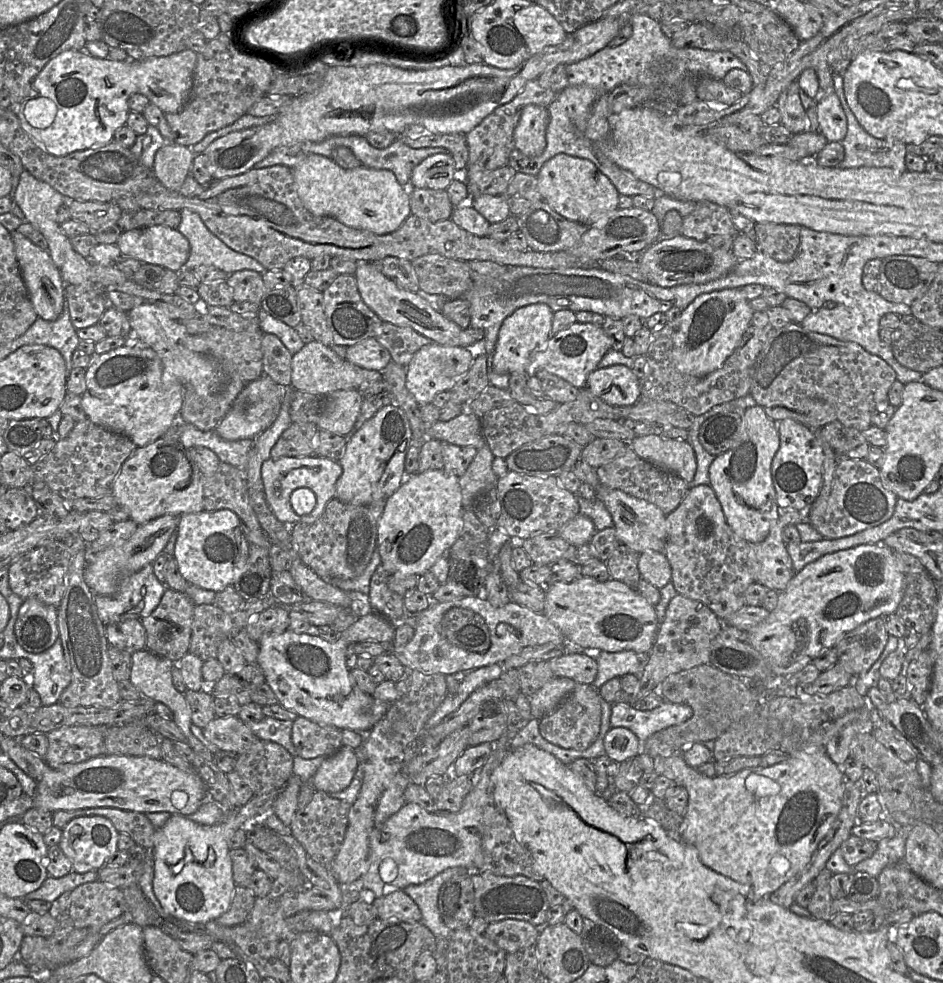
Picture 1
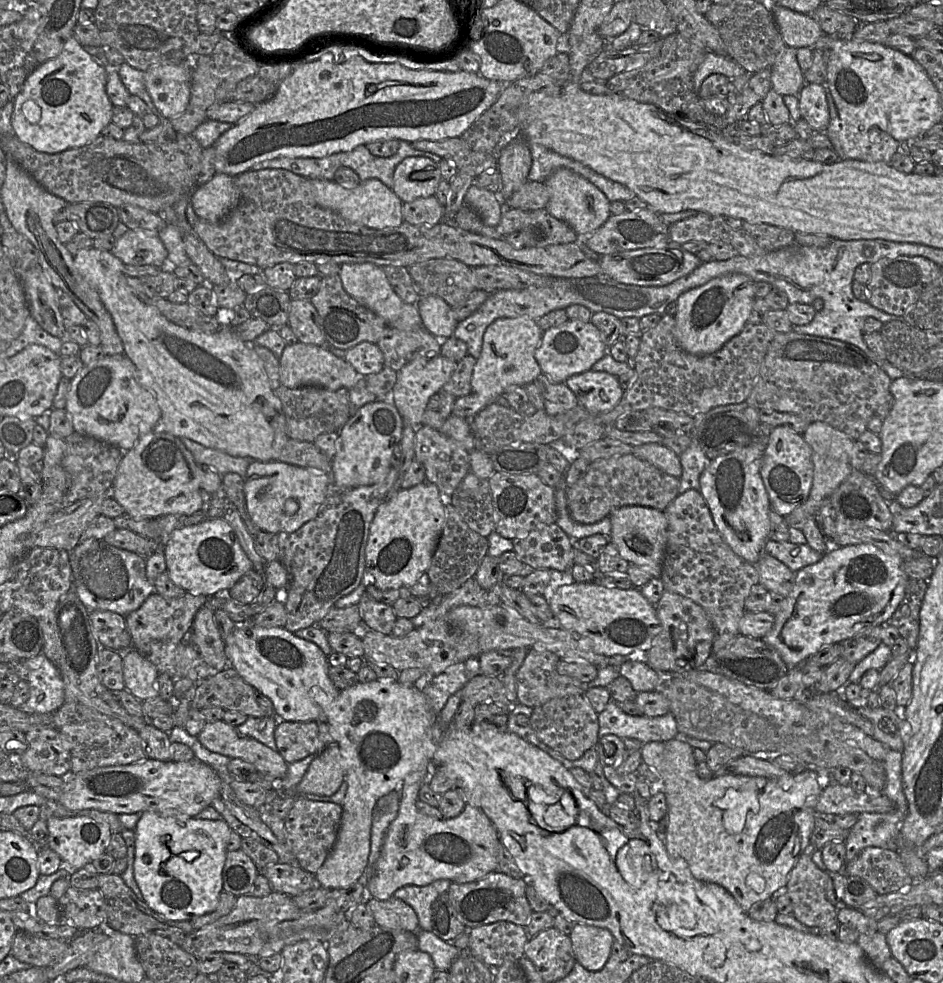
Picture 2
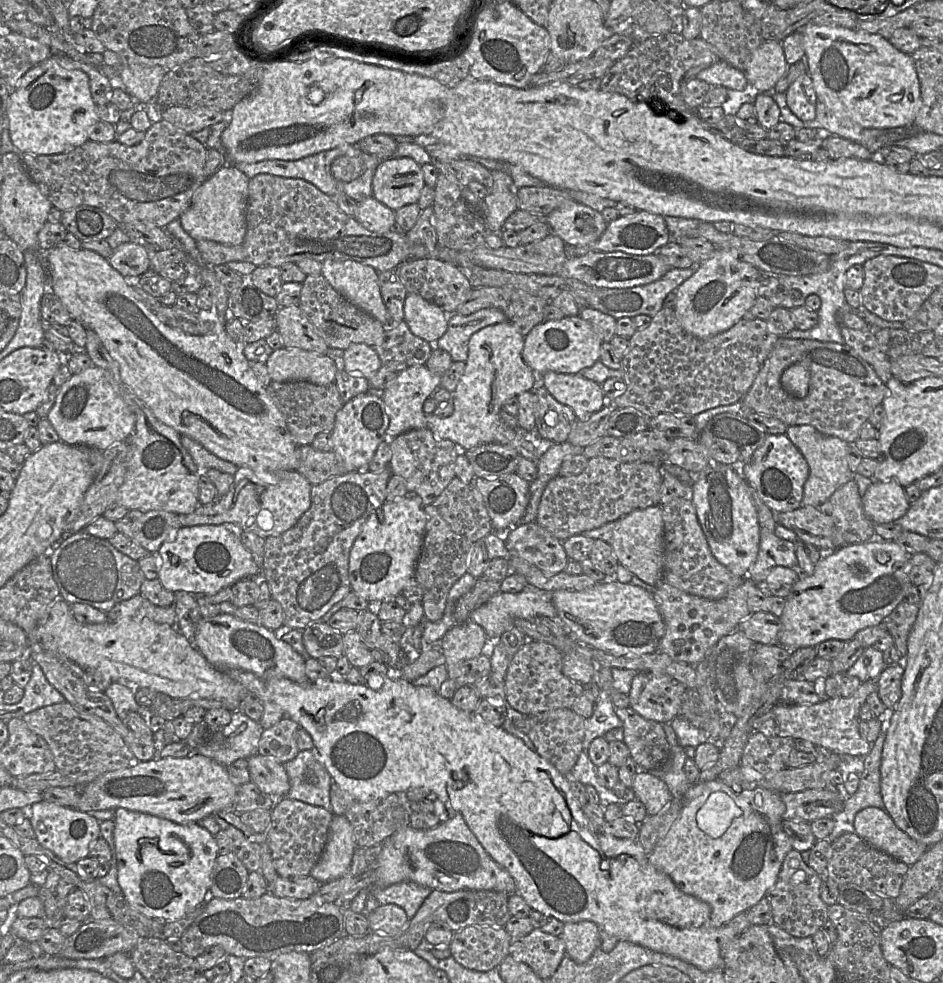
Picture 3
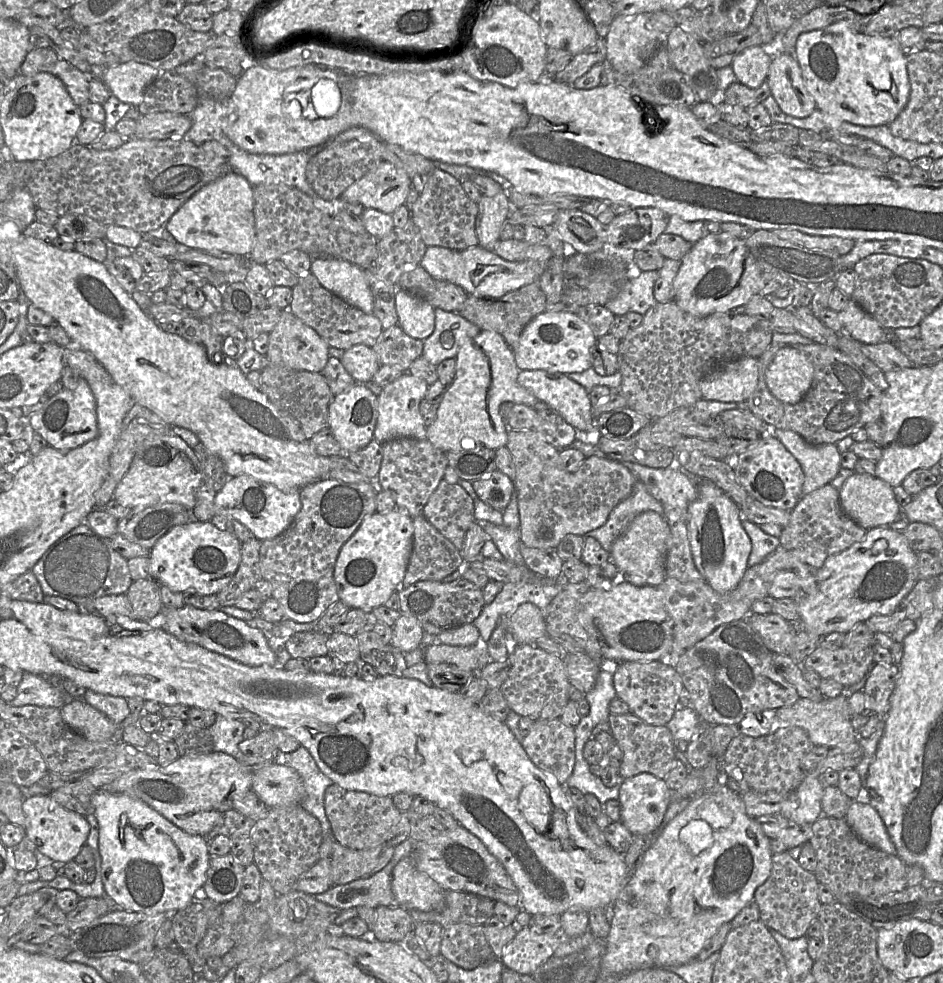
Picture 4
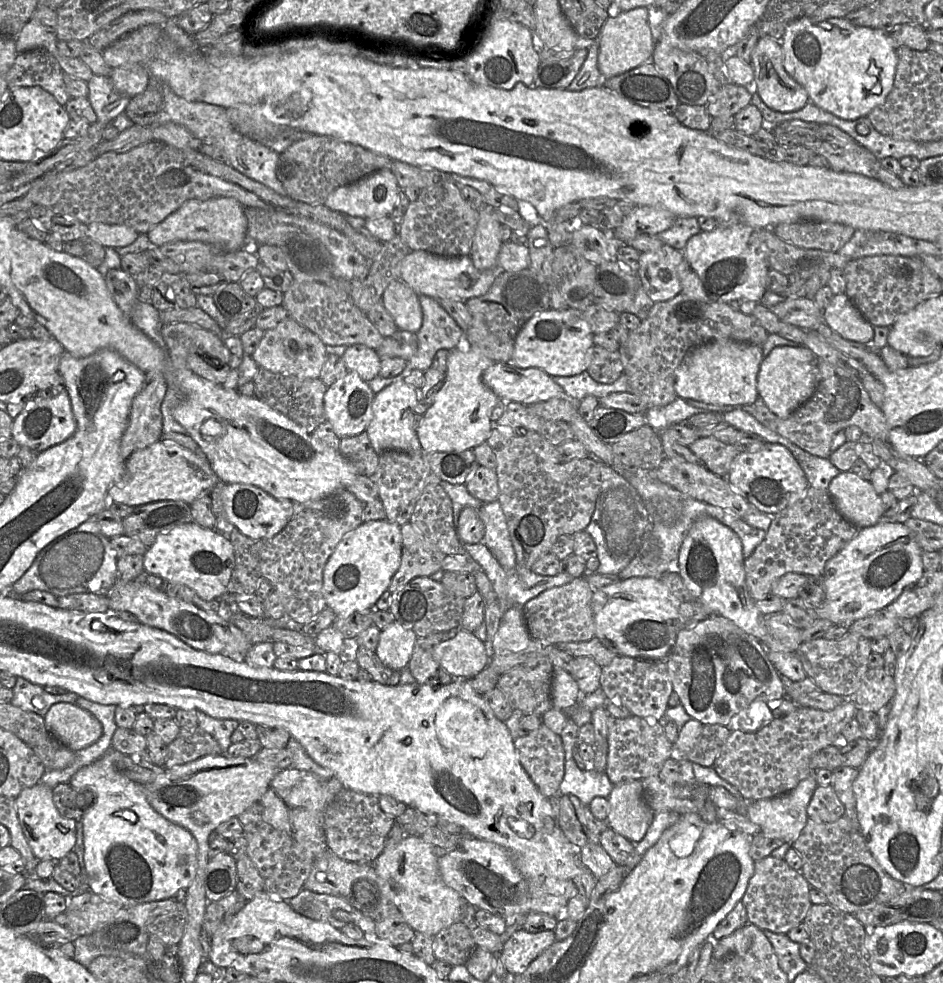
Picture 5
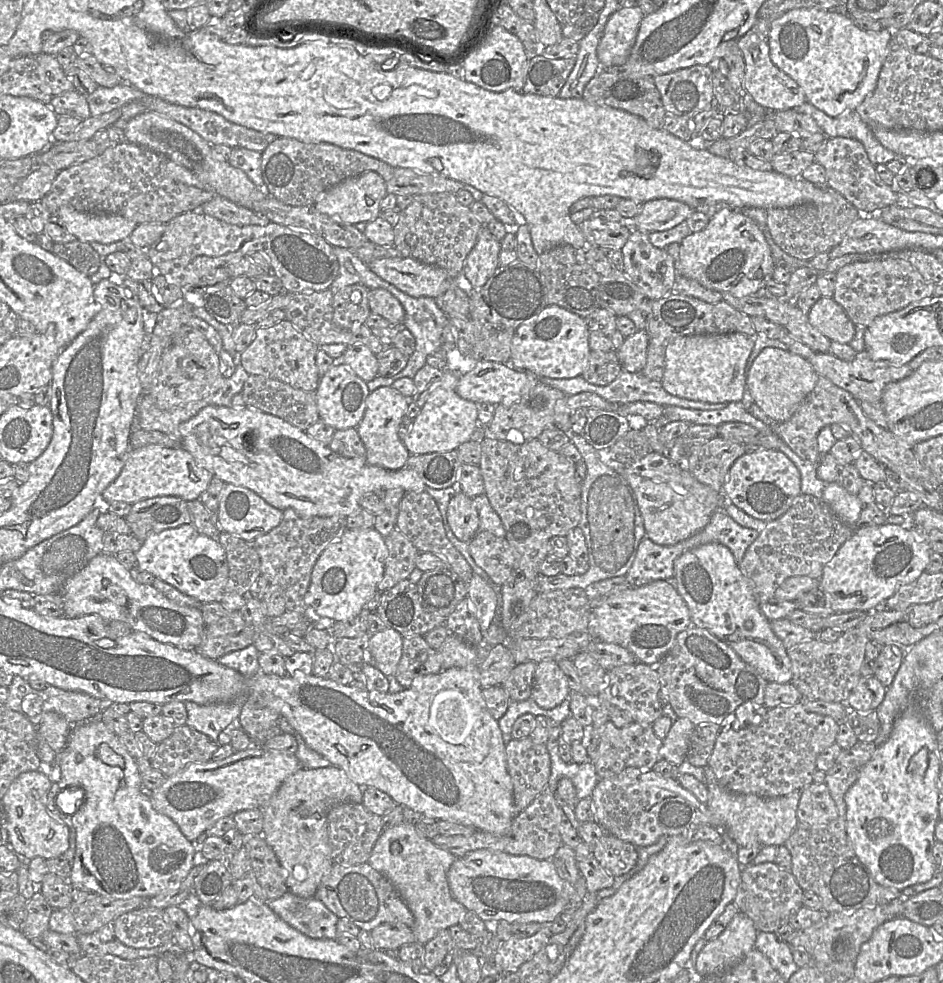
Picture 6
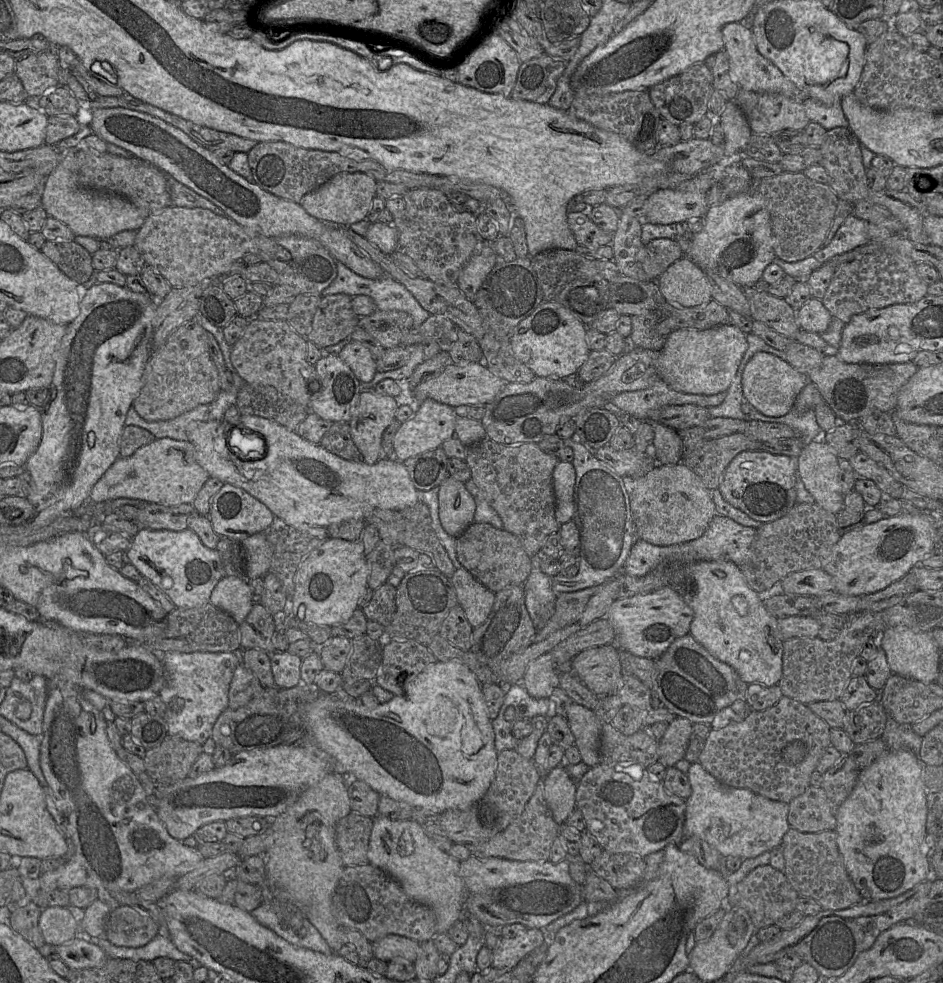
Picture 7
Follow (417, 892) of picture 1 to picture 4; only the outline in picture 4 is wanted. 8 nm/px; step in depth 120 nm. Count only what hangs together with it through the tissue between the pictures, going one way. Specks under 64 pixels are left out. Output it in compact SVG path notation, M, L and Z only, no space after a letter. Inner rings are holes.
M410 838L395 847L394 856L381 871L355 880L348 884L332 886L323 894L315 895L316 900L339 909L358 907L378 908L381 906L400 907L392 888L392 872L403 858L413 854L415 842Z

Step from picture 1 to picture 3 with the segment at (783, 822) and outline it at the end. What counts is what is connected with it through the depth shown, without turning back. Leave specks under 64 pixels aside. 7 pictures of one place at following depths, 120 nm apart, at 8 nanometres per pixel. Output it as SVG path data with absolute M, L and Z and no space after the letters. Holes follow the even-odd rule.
M674 746L670 748L670 756L665 764L650 771L666 783L672 797L681 799L683 805L666 835L648 854L648 860L669 876L683 893L707 903L711 909L711 923L719 928L735 916L746 913L775 885L783 860L792 850L789 836L782 828L785 804L782 794L765 788L735 793L719 779L690 783L684 773L687 758L682 746Z

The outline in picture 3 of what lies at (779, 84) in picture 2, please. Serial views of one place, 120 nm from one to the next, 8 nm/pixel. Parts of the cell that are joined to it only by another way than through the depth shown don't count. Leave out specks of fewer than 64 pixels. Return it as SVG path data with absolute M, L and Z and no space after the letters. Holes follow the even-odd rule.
M769 40L764 41L752 54L744 74L750 86L763 93L775 87L788 67L782 43Z

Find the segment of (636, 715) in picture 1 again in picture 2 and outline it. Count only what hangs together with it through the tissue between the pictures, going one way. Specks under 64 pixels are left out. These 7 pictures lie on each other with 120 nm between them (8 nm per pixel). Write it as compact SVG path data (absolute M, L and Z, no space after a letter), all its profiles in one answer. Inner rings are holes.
M611 700L598 715L599 738L613 734L622 739L633 738L643 743L668 741L677 736L676 720L671 712L657 717L631 716Z

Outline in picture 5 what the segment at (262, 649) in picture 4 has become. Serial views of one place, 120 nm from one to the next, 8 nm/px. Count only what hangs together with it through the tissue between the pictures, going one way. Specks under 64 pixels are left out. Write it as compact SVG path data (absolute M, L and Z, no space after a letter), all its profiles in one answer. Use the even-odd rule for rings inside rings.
M135 580L118 581L106 594L111 610L127 611L133 614L139 623L170 633L195 650L242 662L252 646L243 632L224 618L226 608L222 609L222 613L206 612L191 603L169 596L162 589L155 589Z

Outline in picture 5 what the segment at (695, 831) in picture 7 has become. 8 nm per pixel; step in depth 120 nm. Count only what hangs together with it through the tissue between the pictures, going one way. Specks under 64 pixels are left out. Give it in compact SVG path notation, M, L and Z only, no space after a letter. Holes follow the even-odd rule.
M814 773L800 781L797 786L783 795L756 801L749 801L744 808L744 814L749 820L761 828L761 833L782 839L792 844L808 821L807 806L818 786Z

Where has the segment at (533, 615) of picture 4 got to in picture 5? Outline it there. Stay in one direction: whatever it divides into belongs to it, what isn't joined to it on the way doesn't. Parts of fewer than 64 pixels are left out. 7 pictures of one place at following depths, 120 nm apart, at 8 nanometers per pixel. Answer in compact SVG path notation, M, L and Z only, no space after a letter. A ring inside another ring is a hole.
M513 606L502 617L500 627L492 642L491 656L522 651L532 640L522 607Z

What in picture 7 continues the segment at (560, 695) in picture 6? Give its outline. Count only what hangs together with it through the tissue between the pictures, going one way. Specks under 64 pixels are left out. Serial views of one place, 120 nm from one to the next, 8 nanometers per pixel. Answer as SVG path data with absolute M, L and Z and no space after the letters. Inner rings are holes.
M550 652L533 660L527 667L522 686L534 698L549 698L559 687L560 674Z

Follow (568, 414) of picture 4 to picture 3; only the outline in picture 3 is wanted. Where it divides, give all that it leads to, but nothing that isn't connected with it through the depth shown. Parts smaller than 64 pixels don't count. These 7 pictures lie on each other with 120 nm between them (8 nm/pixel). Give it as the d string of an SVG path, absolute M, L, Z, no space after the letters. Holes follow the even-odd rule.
M546 372L538 378L558 402L572 408L579 421L586 421L606 404L601 384L580 374Z

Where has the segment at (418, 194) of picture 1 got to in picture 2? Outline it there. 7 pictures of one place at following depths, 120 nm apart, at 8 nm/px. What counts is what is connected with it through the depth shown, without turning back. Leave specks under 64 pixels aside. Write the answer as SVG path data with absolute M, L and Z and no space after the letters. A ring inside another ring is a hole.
M432 195L403 203L402 215L404 221L412 225L433 226L444 220L445 208Z

